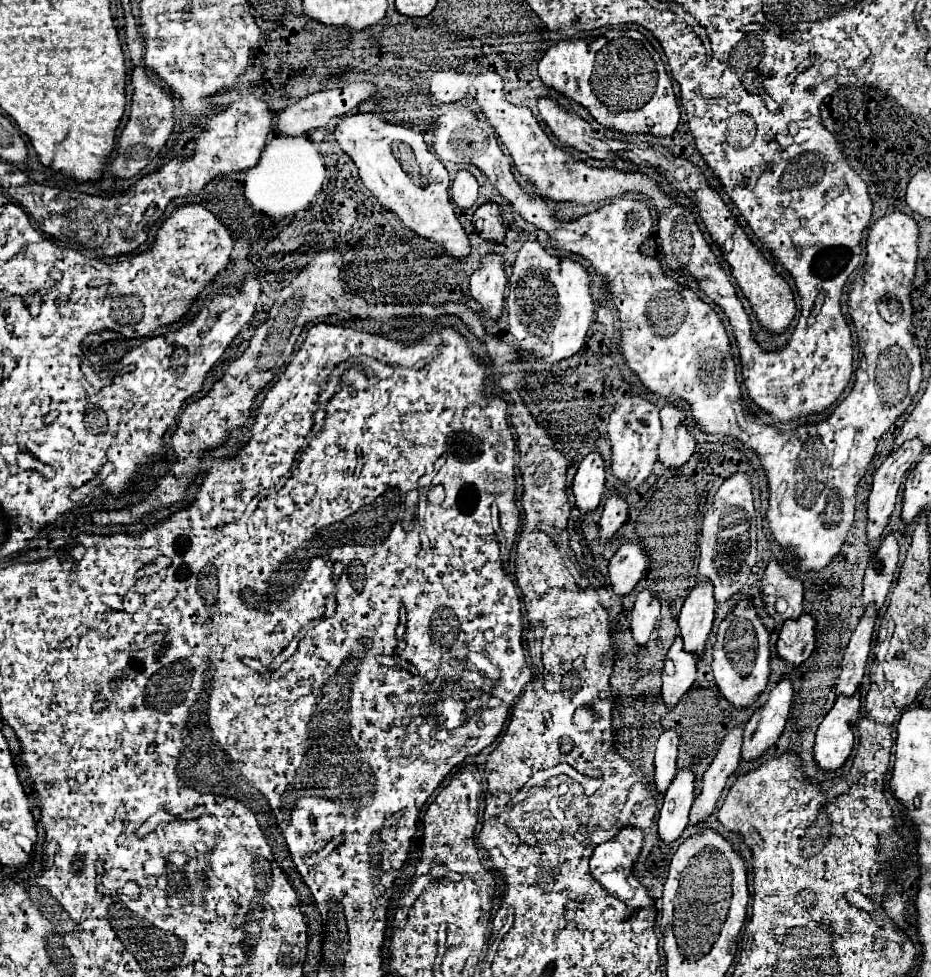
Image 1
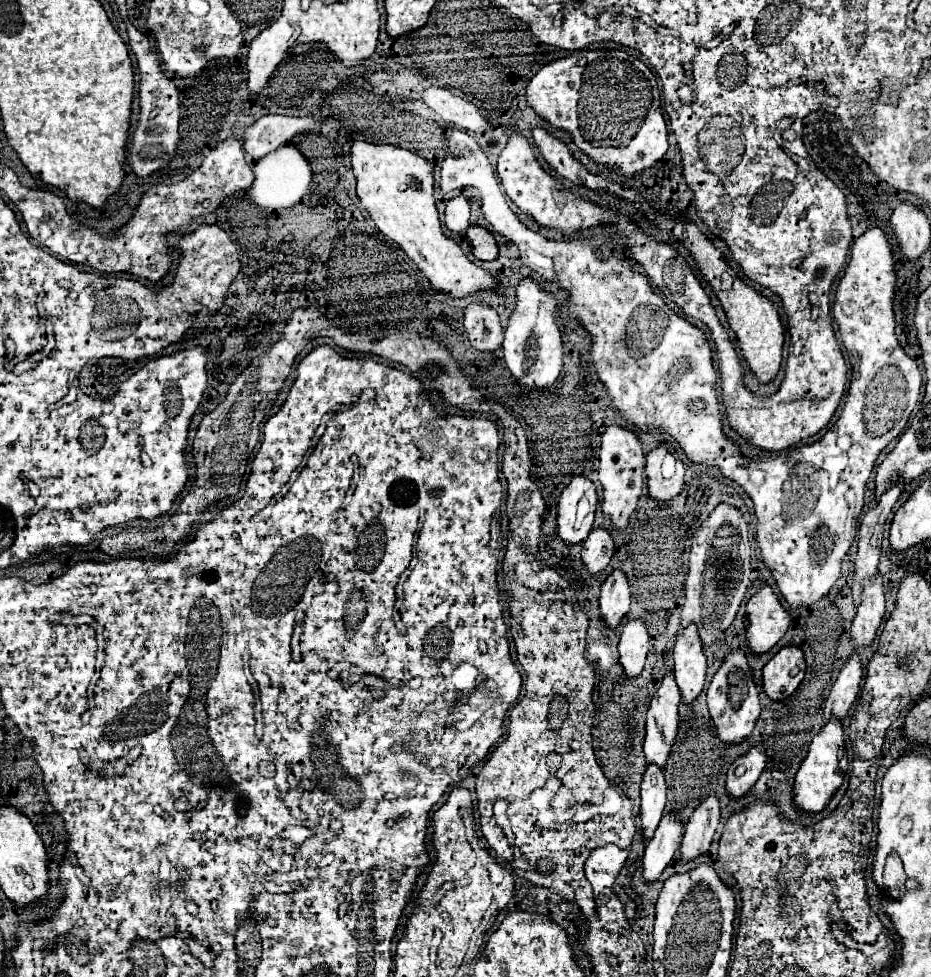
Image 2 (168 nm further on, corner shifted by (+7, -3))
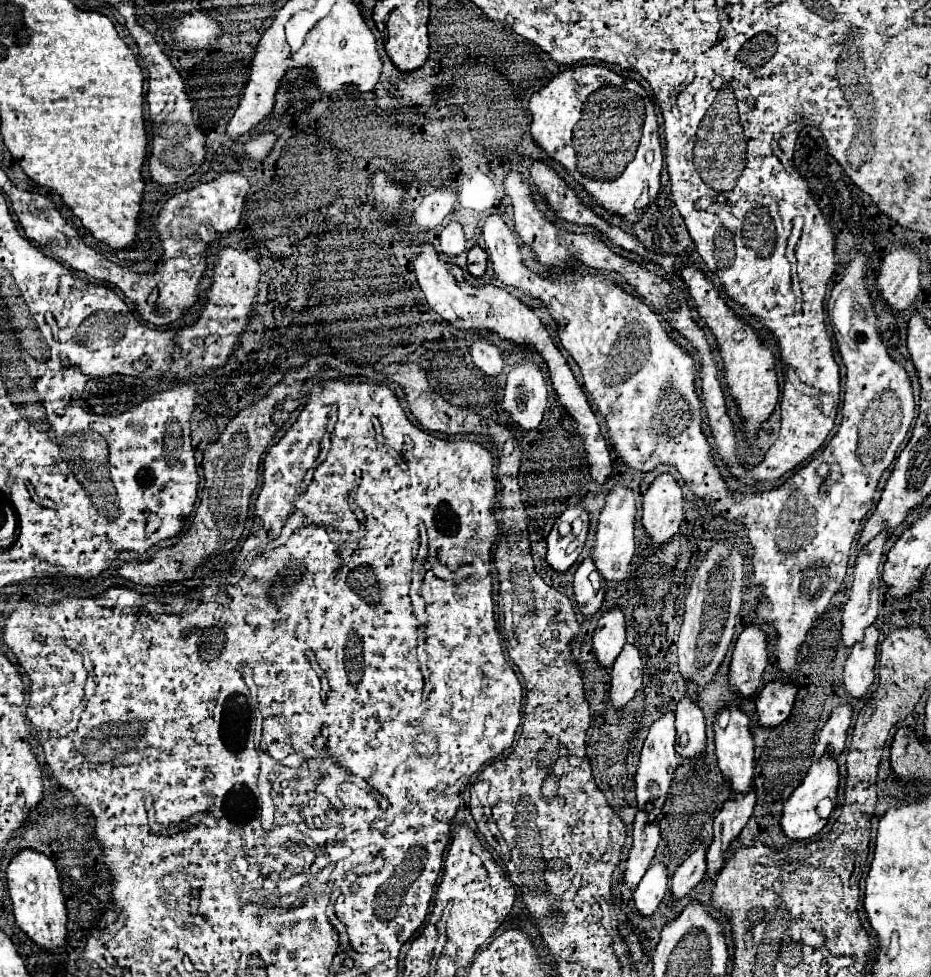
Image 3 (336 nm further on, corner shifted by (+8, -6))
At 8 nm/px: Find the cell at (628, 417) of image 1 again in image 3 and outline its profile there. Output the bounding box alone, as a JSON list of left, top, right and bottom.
[591,485,635,587]

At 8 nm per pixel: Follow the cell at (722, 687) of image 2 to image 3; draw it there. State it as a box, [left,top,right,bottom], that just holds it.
[715,707,753,793]

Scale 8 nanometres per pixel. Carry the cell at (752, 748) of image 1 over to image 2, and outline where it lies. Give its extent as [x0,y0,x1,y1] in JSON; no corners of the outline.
[726,742,766,798]

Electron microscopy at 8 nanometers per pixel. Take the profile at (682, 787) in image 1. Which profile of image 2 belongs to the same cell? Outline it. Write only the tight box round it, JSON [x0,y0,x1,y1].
[642,810,684,882]

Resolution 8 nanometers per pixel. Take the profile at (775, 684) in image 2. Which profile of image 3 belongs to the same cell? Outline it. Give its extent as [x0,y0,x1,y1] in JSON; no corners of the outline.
[755,683,797,729]

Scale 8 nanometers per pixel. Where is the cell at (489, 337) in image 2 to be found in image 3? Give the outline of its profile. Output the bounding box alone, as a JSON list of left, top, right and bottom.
[471,339,503,377]

